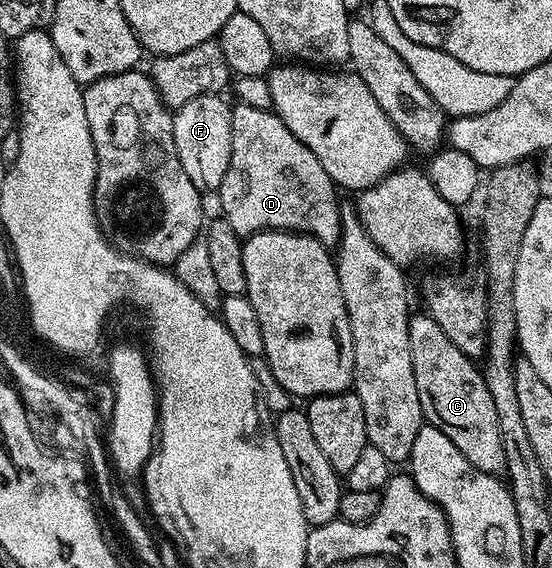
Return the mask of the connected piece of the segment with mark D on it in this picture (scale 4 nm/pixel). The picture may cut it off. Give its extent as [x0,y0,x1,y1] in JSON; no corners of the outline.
[220,103,341,249]

